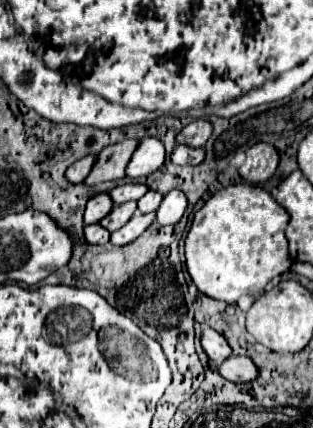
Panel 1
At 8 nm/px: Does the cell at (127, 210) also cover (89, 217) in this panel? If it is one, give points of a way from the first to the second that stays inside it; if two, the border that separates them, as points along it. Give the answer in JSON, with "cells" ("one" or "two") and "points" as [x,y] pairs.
{"cells":"two","points":[[100,223],[100,220],[102,220],[102,218],[105,218],[106,216],[108,216],[108,214],[110,214],[112,208],[115,205]]}

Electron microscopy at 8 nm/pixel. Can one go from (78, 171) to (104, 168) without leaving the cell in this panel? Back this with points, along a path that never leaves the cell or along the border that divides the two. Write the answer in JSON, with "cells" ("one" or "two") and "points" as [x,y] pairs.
{"cells":"two","points":[[84,183],[84,180],[88,177],[88,174],[90,174],[90,172],[92,171],[94,164],[96,164],[97,162],[97,153]]}

